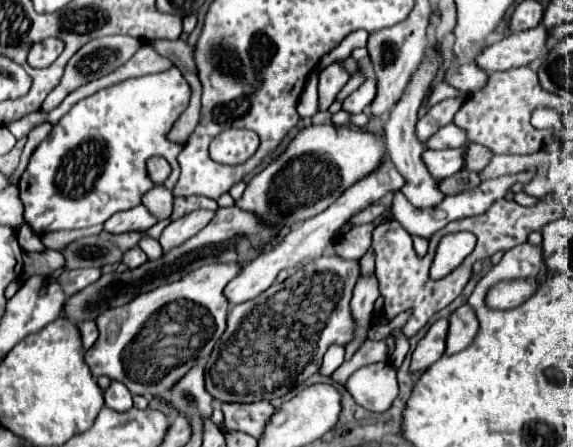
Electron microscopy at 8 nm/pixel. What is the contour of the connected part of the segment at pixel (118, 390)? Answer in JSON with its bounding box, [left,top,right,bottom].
[103,380,133,412]

